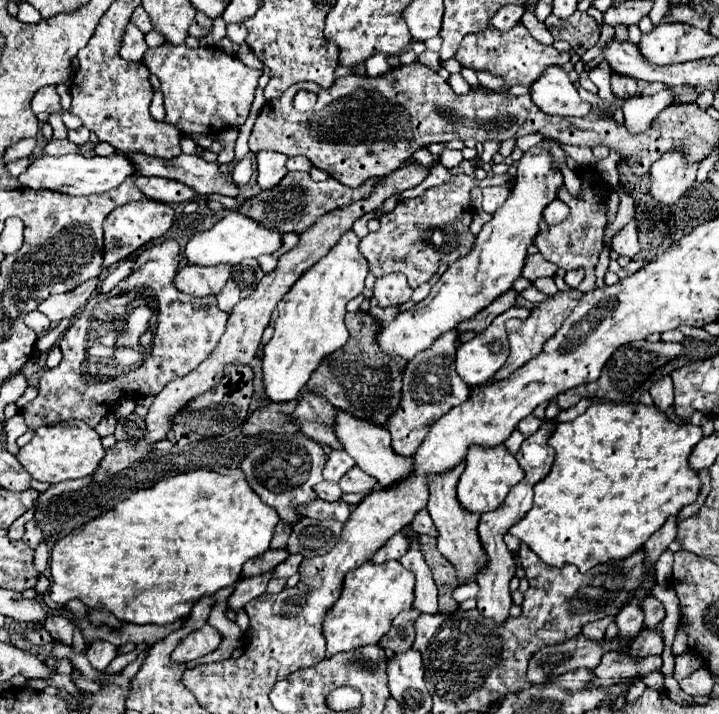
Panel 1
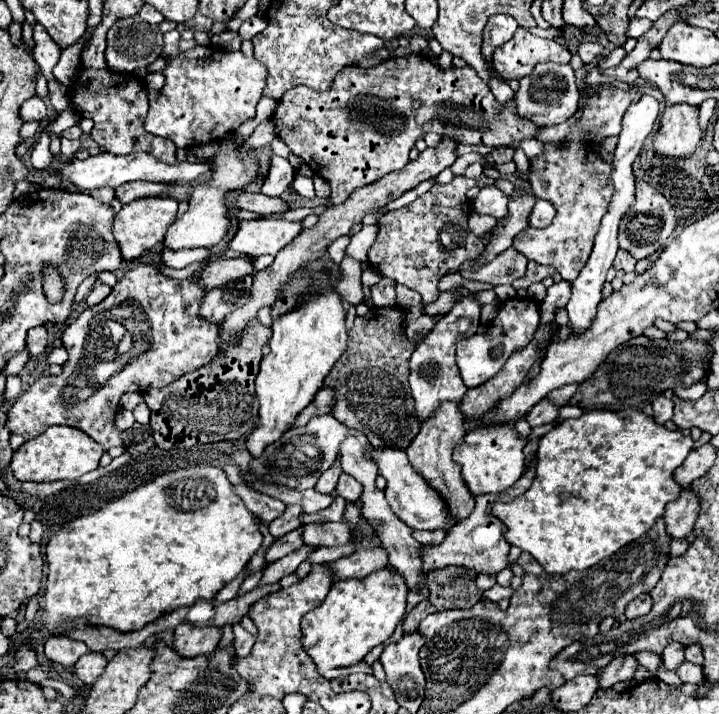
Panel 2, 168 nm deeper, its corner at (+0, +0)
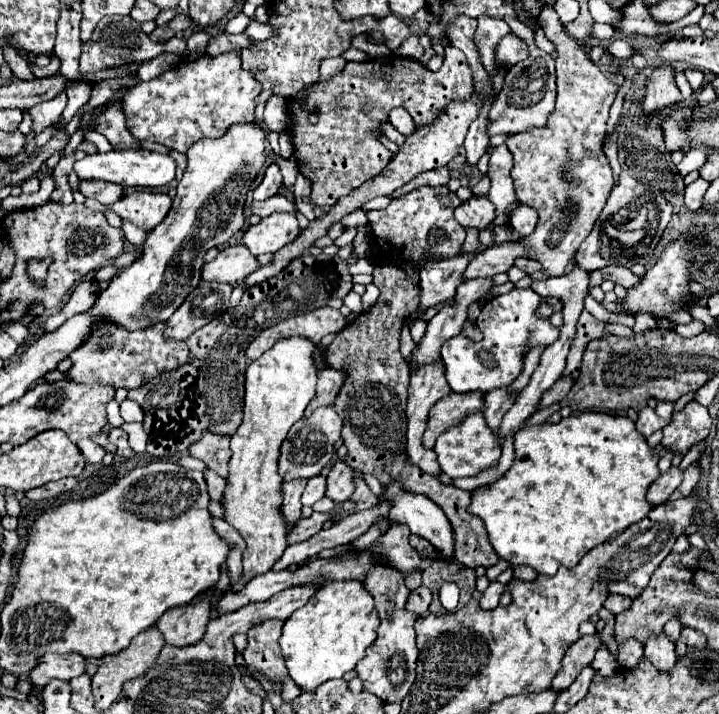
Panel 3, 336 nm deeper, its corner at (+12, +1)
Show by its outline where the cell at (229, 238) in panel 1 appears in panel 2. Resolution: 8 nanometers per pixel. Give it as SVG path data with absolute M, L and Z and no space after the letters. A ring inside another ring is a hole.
M260 218L260 220L242 220L236 236L230 242L230 250L262 256L276 256L286 244L290 244L302 232L302 220L290 222L284 218Z

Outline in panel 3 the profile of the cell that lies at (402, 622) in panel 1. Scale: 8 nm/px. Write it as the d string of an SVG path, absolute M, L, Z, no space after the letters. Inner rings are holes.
M418 587L416 591L410 593L406 607L408 607L408 611L414 613L414 615L424 615L424 613L428 611L430 599L432 599L432 597L430 597L430 591L428 591L426 587Z

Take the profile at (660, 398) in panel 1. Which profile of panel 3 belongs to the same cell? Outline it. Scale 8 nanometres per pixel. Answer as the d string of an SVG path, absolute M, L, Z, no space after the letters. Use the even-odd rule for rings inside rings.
M644 407L644 409L640 411L640 415L638 415L638 421L636 421L636 429L638 429L644 437L650 437L654 431L658 431L658 429L662 429L662 427L666 427L666 425L668 425L668 421L660 419L652 407Z

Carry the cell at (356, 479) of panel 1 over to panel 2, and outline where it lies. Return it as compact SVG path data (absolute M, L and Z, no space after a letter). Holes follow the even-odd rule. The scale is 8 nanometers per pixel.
M342 474L338 480L338 486L336 486L336 494L340 494L348 502L358 502L358 498L362 494L362 484L356 482L350 474Z

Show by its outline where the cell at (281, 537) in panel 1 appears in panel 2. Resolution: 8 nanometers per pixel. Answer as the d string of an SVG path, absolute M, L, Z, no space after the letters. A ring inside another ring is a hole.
M292 504L292 506L286 506L286 510L268 524L268 530L274 538L280 538L292 530L296 530L298 526L302 526L302 508L298 504Z

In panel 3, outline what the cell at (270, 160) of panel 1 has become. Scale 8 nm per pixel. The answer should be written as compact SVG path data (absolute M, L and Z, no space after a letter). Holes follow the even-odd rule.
M272 163L272 165L266 169L266 173L264 173L262 183L256 187L256 191L254 191L254 199L256 199L256 201L266 201L268 197L276 195L276 193L280 191L280 187L282 187L280 167L278 167L276 163Z

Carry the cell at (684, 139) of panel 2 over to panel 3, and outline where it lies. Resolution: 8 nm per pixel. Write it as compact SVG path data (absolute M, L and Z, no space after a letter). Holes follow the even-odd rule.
M670 65L658 67L650 81L646 83L646 95L642 101L642 115L650 117L666 107L672 107L682 101L682 93L674 83L674 73Z

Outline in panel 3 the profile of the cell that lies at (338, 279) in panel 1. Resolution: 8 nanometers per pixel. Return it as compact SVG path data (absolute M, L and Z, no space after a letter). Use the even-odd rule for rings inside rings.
M292 335L288 339L278 339L272 349L254 359L246 369L244 419L230 439L232 459L230 473L226 477L228 487L224 493L224 519L244 535L248 545L242 557L244 577L240 583L230 587L232 591L240 591L254 575L270 571L272 563L276 563L286 549L286 533L292 525L286 523L280 513L282 477L278 475L278 455L284 435L298 419L302 419L302 413L316 391L316 351L316 343L300 335Z

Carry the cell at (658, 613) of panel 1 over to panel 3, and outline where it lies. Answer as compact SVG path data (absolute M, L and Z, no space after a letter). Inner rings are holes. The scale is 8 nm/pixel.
M610 595L610 597L606 599L606 603L604 603L604 607L610 609L614 615L626 611L630 605L632 605L632 599L628 599L628 597L624 597L624 595Z

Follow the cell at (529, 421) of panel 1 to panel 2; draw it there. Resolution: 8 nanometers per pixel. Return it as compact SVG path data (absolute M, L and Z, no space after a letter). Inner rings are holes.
M548 398L540 400L540 404L536 404L530 412L528 412L528 424L530 428L536 428L536 426L544 426L544 424L550 424L554 420L558 420L558 410L560 406L556 406L554 402L550 402Z

